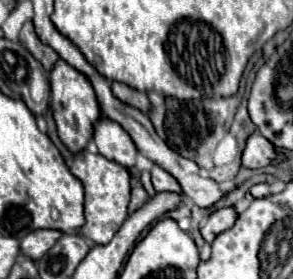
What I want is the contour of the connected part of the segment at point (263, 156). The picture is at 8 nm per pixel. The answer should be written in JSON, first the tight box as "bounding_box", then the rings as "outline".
{"bounding_box":[241,134,275,170],"outline":[[[251,134],[247,138],[245,150],[241,154],[241,166],[249,168],[249,170],[257,170],[257,168],[271,164],[273,158],[275,158],[273,144],[267,138],[263,138],[261,134]]]}

